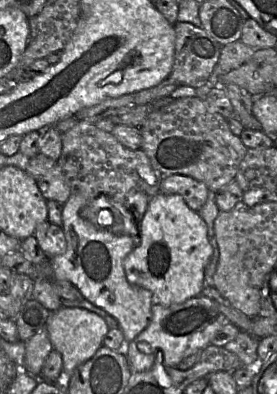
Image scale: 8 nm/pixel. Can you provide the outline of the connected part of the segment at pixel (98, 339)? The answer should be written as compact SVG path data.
M61 307L51 312L46 327L53 348L62 356L65 377L89 360L103 346L103 339L109 331L108 325L101 317L88 310L74 307Z

